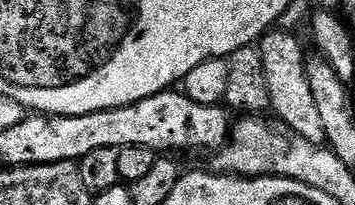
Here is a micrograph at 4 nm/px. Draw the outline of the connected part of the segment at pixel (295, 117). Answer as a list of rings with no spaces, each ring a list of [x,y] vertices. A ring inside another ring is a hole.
[[[270,29],[261,36],[259,46],[263,57],[263,69],[267,72],[267,86],[271,93],[271,111],[284,126],[312,143],[325,143],[323,120],[319,118],[319,108],[315,106],[315,97],[311,85],[307,82],[305,60],[307,52],[301,48],[294,32],[289,29]]]

